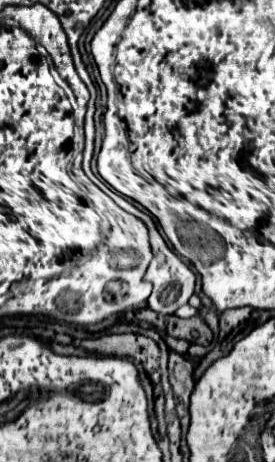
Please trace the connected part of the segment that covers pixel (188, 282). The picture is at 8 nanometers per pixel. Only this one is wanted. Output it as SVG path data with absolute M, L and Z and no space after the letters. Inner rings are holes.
M124 198L124 204L122 204L122 208L126 210L126 212L130 212L130 214L134 214L134 216L138 216L140 220L144 220L144 224L148 226L148 232L150 232L150 244L152 244L152 252L154 252L154 260L152 260L152 264L150 264L150 268L148 268L148 272L146 272L146 278L154 284L154 290L152 290L152 296L148 298L148 308L150 310L154 310L156 314L162 314L162 316L170 316L170 314L174 314L180 306L184 306L184 304L188 304L188 300L190 300L190 296L194 294L194 284L196 284L196 276L194 276L194 272L168 248L168 244L164 242L164 238L160 236L160 232L158 232L158 228L156 228L156 224L154 224L154 218L148 214L148 212L144 212L144 210L140 210L140 208L136 208L130 200L126 200Z

